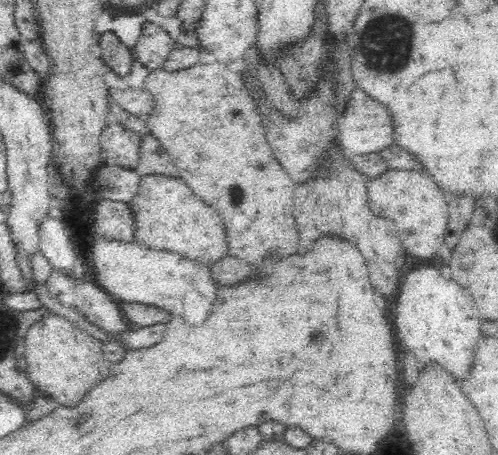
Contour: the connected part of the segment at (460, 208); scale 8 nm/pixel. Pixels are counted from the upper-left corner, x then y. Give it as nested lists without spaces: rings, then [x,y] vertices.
[[[452,194],[446,195],[446,199],[449,205],[449,220],[444,240],[452,251],[461,238],[462,230],[466,228],[472,218],[476,200],[471,196],[452,196]]]

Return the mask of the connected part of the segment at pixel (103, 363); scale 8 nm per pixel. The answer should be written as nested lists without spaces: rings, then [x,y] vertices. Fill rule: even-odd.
[[[48,310],[45,317],[32,323],[23,342],[26,345],[23,354],[27,362],[25,370],[37,395],[49,396],[58,405],[76,406],[96,383],[111,373],[113,363],[104,357],[102,341],[54,311]]]

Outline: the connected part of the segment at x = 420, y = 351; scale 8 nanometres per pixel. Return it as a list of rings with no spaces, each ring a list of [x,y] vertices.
[[[420,264],[404,276],[396,298],[396,338],[404,350],[416,354],[418,368],[424,368],[428,362],[438,362],[450,372],[466,372],[480,338],[480,324],[482,320],[466,288],[444,280],[436,266]]]

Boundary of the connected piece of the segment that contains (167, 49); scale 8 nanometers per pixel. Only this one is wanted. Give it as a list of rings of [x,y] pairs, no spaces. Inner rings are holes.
[[[148,22],[142,29],[142,34],[132,51],[135,60],[153,71],[163,68],[168,54],[175,49],[174,44],[176,41],[164,28]]]

